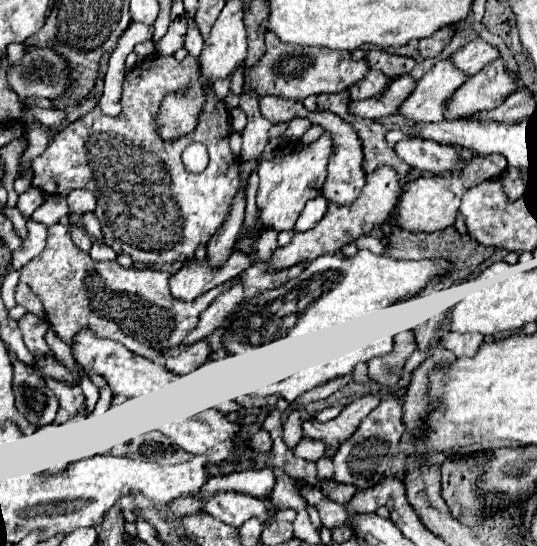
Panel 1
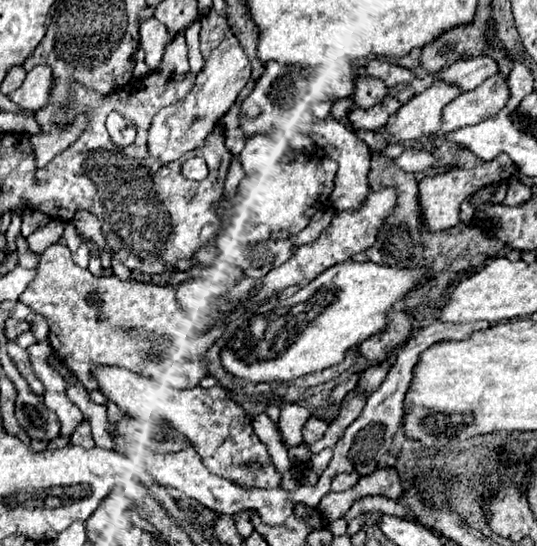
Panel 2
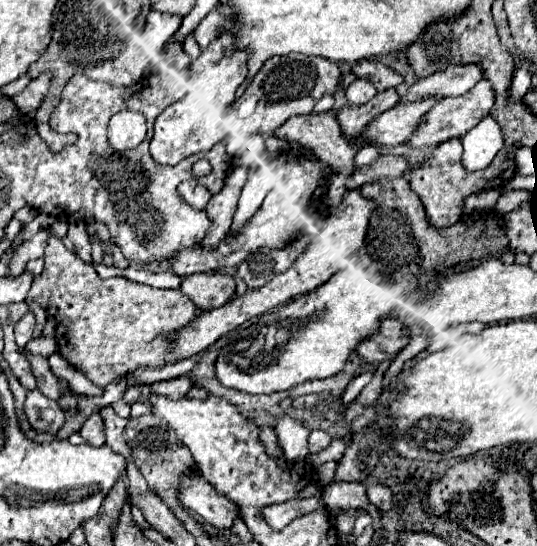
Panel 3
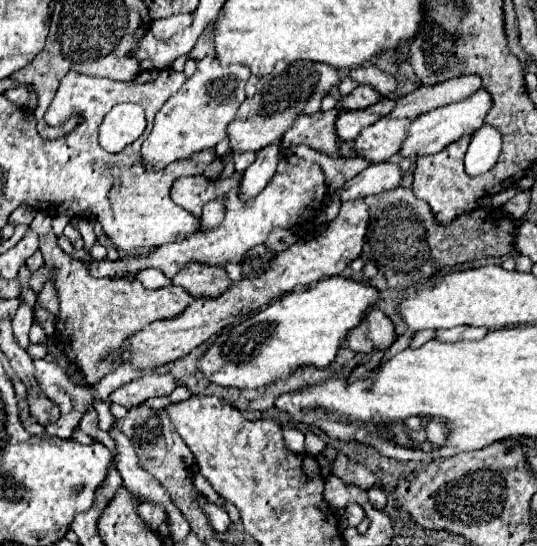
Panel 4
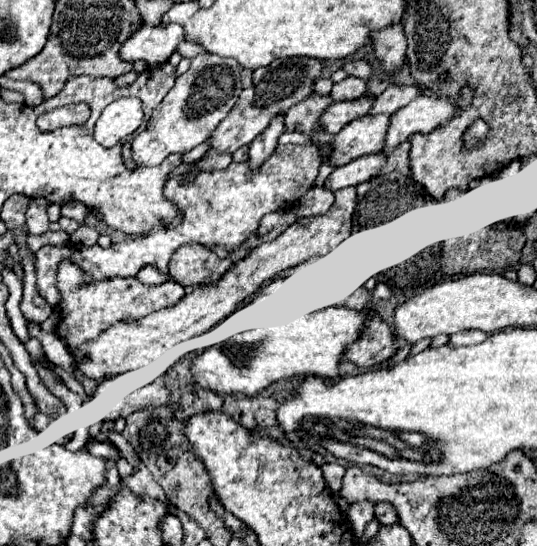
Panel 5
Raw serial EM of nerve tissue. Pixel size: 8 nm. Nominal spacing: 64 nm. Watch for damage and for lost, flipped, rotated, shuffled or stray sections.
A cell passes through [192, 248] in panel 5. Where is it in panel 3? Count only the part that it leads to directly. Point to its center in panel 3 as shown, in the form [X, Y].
[209, 291]

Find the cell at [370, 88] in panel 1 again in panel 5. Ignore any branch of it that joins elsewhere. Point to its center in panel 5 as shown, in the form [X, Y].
[351, 89]

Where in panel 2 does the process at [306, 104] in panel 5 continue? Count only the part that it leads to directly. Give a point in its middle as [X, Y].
[352, 188]

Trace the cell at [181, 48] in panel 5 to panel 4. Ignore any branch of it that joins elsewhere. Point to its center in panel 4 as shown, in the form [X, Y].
[204, 47]

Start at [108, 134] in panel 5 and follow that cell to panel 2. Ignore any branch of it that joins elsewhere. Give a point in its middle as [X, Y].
[120, 130]

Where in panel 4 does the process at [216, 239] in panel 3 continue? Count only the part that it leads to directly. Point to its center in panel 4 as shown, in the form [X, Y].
[213, 215]

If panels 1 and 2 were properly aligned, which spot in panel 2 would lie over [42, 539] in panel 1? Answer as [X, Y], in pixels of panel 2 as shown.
[34, 527]

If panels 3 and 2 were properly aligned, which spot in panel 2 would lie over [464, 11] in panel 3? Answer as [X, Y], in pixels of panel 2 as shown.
[471, 10]

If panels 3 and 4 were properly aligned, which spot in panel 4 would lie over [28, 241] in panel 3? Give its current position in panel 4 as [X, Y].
[24, 237]

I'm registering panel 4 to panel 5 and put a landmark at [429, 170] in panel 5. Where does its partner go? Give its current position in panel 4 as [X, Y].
[438, 186]

